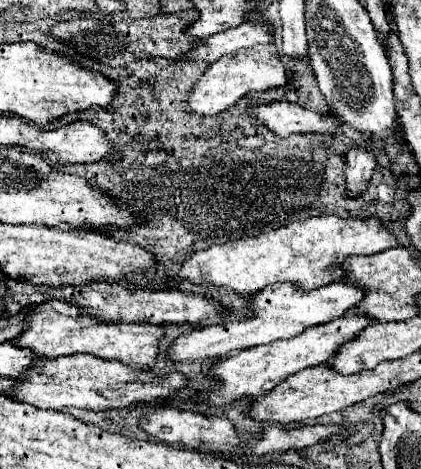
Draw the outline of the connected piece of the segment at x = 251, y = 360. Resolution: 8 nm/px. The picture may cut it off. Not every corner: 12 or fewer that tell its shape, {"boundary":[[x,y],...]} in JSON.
{"boundary":[[343,315],[295,339],[251,347],[213,367],[201,399],[265,395],[327,363],[371,321]]}

